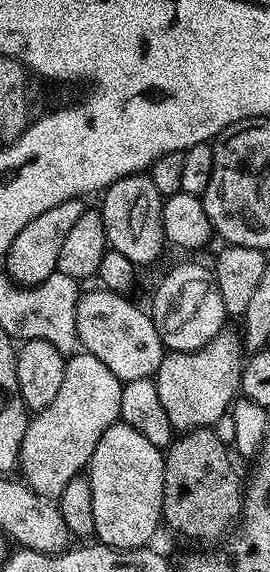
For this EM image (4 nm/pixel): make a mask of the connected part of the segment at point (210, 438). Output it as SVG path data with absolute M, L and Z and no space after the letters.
M213 429L193 430L175 437L164 457L162 521L167 527L170 525L180 537L190 542L218 542L237 522L239 525L244 514L244 482L242 486L242 478L234 467L231 447L222 442Z

